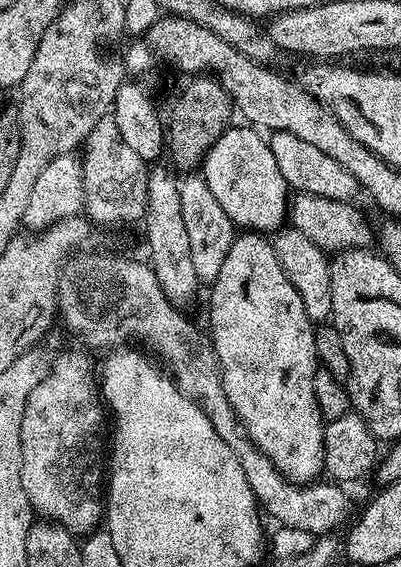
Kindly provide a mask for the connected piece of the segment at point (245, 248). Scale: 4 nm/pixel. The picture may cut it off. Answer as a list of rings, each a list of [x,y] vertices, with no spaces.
[[[252,230],[242,231],[234,235],[231,242],[231,250],[227,250],[227,258],[223,266],[219,269],[219,274],[211,282],[213,288],[209,292],[209,328],[208,335],[211,337],[215,346],[215,354],[219,354],[219,366],[223,374],[223,391],[227,394],[227,402],[231,402],[231,410],[243,422],[251,442],[275,462],[275,466],[288,480],[293,480],[299,485],[314,483],[322,475],[325,467],[323,458],[323,434],[325,433],[326,421],[321,418],[319,404],[315,402],[315,374],[319,367],[317,351],[315,350],[315,324],[309,321],[309,312],[305,309],[305,300],[301,297],[301,292],[294,281],[287,278],[283,266],[277,257],[277,251],[273,248],[272,239],[268,235]]]

